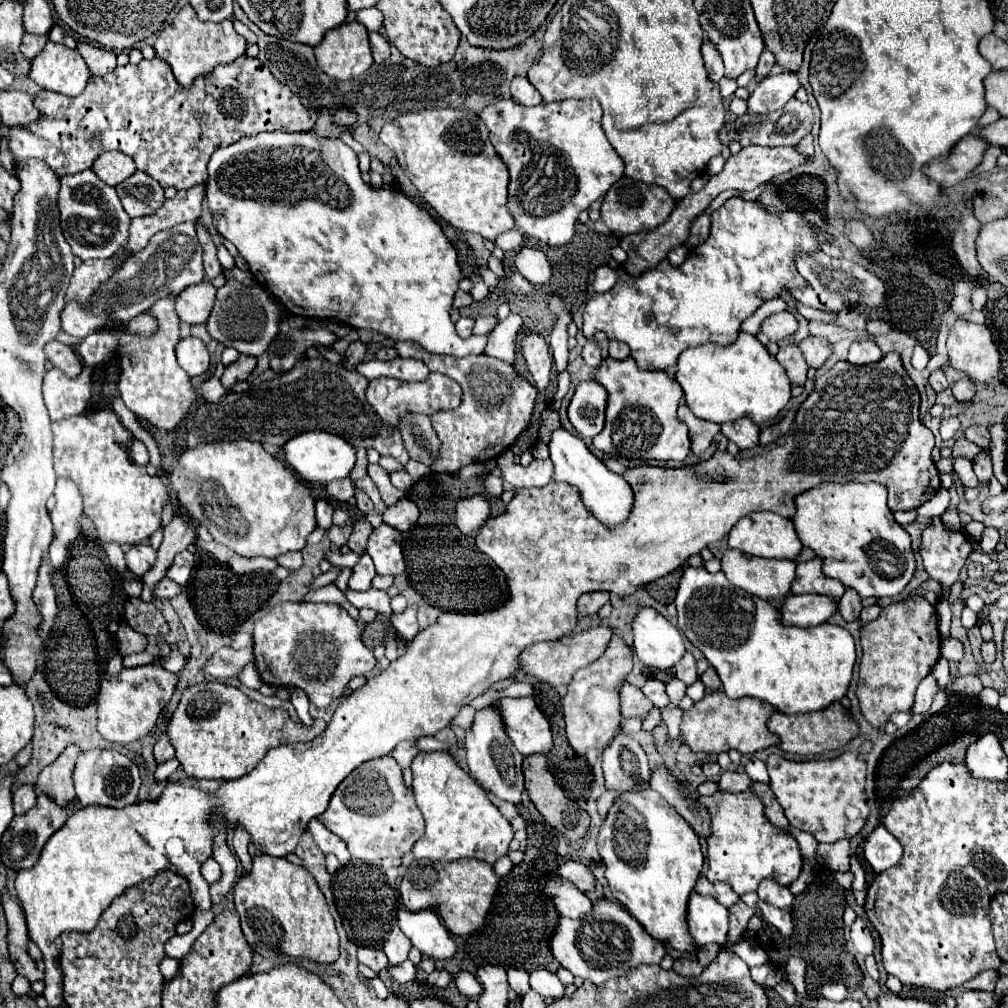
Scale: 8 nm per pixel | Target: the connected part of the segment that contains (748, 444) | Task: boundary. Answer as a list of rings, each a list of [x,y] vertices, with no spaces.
[[[737,419],[737,421],[729,421],[729,423],[723,423],[721,425],[721,433],[737,443],[741,449],[751,449],[759,443],[759,427],[753,423],[753,421],[747,421],[747,419]]]

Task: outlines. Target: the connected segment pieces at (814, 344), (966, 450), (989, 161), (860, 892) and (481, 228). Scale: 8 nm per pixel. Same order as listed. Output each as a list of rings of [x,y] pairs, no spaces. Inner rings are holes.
[[[807,337],[799,343],[799,347],[805,355],[807,365],[813,367],[813,369],[819,369],[833,353],[833,345],[827,339],[821,339],[821,337]]]
[[[961,437],[961,439],[955,441],[953,457],[959,457],[959,455],[961,455],[961,457],[967,457],[967,459],[975,459],[979,451],[981,451],[981,447],[977,447],[975,443],[971,443],[971,441],[967,441],[965,437]]]
[[[990,146],[986,153],[985,156],[980,163],[980,165],[969,175],[969,177],[975,177],[975,175],[979,175],[979,173],[992,170],[996,166],[996,160],[997,158],[1002,154],[1003,152],[1003,147],[999,146]]]
[[[855,856],[850,857],[850,871],[853,871],[853,893],[855,893],[855,899],[857,903],[865,903],[865,897],[867,897],[867,883],[865,883],[865,873],[859,865],[859,861]]]
[[[429,109],[417,113],[403,113],[381,129],[381,141],[391,149],[405,175],[419,189],[421,197],[437,211],[437,215],[461,231],[471,231],[483,239],[495,241],[497,235],[515,227],[513,215],[507,209],[509,171],[497,157],[489,141],[489,131],[479,115],[463,109]]]

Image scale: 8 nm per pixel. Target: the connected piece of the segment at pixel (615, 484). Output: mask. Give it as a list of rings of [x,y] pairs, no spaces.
[[[559,427],[551,433],[551,441],[549,441],[549,453],[551,453],[551,461],[553,461],[553,479],[555,481],[567,481],[571,485],[575,485],[581,491],[583,503],[585,507],[605,525],[615,527],[617,523],[623,523],[629,517],[629,511],[633,507],[633,491],[627,485],[627,481],[617,475],[611,473],[589,449],[587,445],[571,435],[567,429]]]

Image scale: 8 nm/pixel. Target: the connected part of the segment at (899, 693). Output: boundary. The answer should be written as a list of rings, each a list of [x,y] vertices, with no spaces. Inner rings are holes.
[[[911,597],[883,607],[875,621],[861,627],[863,659],[857,697],[863,715],[871,725],[881,729],[891,713],[911,709],[921,679],[931,673],[939,659],[941,635],[937,621],[937,611],[925,597]]]

